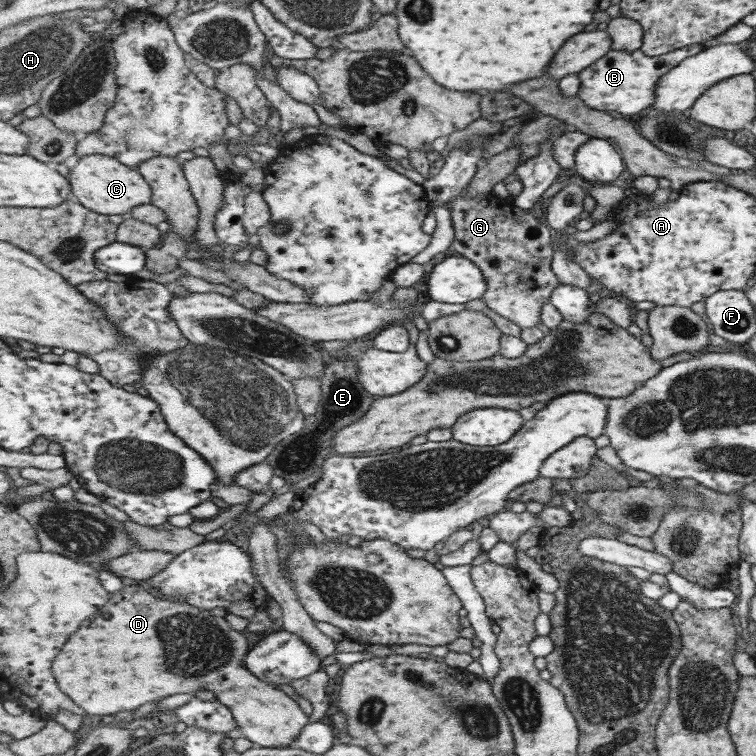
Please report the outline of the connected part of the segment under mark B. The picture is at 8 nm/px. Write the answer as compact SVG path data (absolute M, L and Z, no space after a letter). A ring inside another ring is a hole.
M701 43L691 44L688 47L677 48L677 50L654 57L645 55L639 49L629 52L607 51L603 58L580 72L581 90L578 94L589 107L598 111L611 112L611 110L615 110L623 115L641 113L641 110L645 110L653 104L653 100L656 100L656 92L653 91L655 82L661 76L667 75L668 70L677 66L681 60L693 56L703 49Z

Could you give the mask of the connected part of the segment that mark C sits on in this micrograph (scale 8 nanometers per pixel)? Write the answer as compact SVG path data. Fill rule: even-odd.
M90 155L82 157L69 173L74 199L86 208L105 215L124 215L127 217L135 206L152 204L152 186L135 168L122 164L111 156Z

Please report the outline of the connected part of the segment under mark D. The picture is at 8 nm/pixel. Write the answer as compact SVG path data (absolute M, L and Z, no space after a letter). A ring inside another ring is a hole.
M142 583L125 585L111 596L113 600L101 608L99 616L85 624L81 632L73 634L73 640L63 648L52 668L57 672L61 690L69 692L69 696L73 696L73 700L77 700L77 704L81 704L89 714L107 716L123 710L137 710L147 702L179 692L195 694L199 690L210 690L221 703L231 708L240 730L254 746L290 748L307 724L314 722L313 714L307 715L299 702L248 670L244 661L251 650L249 640L243 632L236 632L231 624L227 624L225 618L215 618L211 611L196 608L186 601L156 598L145 590Z

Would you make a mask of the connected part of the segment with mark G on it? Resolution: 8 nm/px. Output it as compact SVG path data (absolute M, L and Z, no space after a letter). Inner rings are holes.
M467 187L451 202L452 221L455 227L452 247L458 255L467 257L482 269L485 279L488 280L488 291L484 296L488 308L518 324L522 329L535 328L539 322L542 322L543 306L550 302L553 290L559 288L560 280L551 270L551 260L555 254L555 250L551 248L553 230L539 217L533 215L533 212L516 205L515 201L491 194L484 198L482 196L470 198L465 190Z

